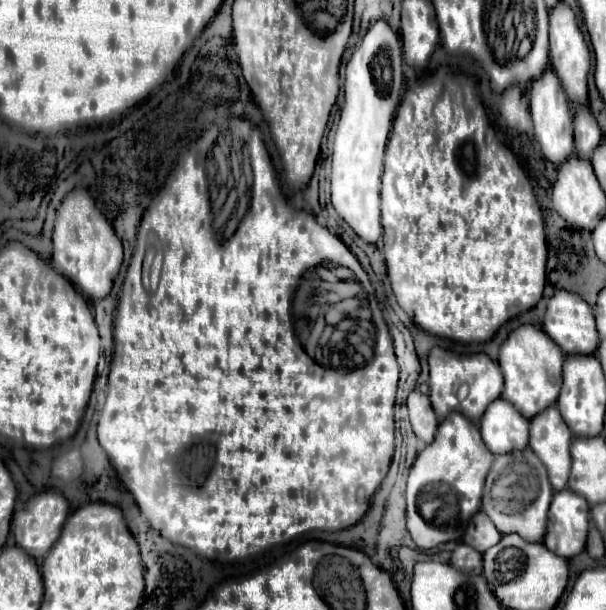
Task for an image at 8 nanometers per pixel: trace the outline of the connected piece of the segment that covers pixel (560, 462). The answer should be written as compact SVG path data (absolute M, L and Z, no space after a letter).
M556 405L530 419L530 447L548 469L550 483L556 491L564 489L570 475L570 441L572 431L560 419Z

